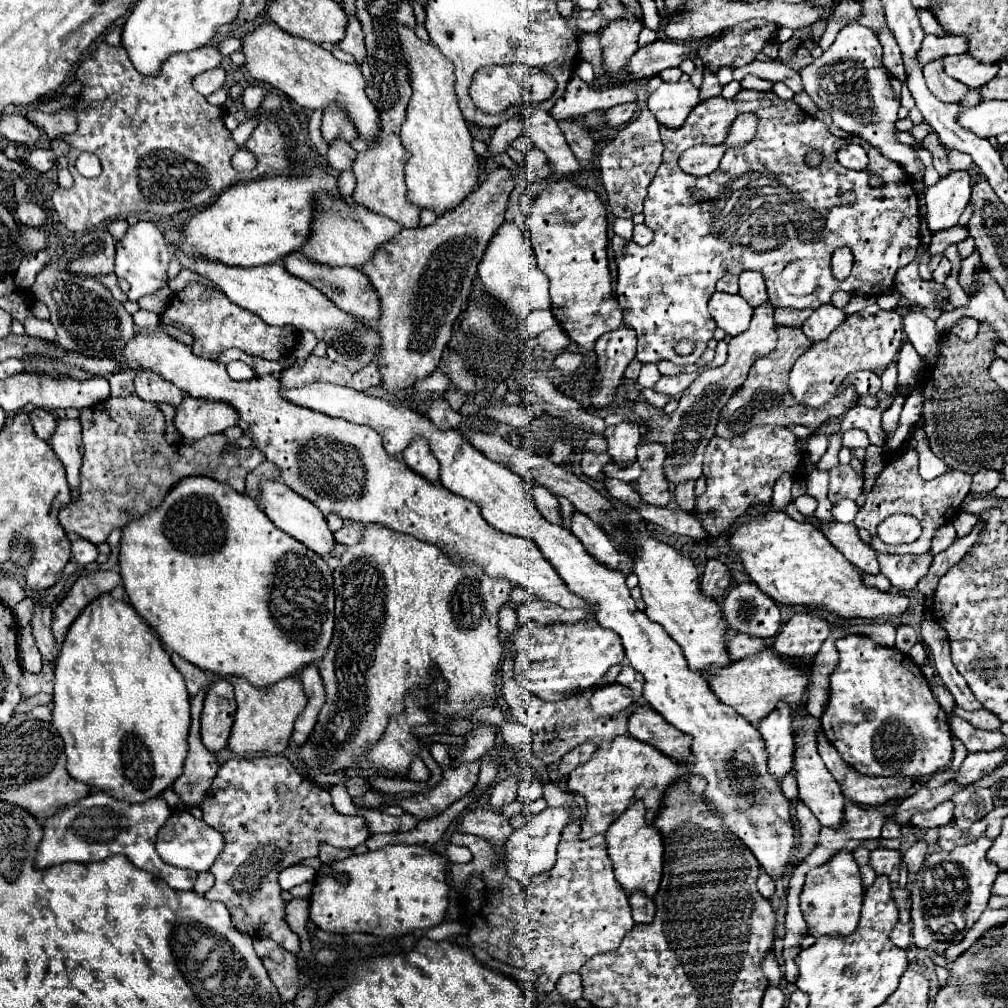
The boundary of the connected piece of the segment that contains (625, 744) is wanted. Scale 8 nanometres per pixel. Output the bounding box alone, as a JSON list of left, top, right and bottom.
[567,737,689,839]

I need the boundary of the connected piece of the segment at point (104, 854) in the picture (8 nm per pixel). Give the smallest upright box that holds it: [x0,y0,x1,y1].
[35,791,197,889]

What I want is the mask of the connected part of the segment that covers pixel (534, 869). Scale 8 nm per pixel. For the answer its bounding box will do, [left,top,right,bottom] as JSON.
[505,807,571,887]

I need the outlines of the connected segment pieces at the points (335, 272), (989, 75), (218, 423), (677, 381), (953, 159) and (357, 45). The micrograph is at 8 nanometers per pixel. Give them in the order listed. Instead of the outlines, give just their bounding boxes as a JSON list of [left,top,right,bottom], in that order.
[[283,251,379,327],[943,53,999,87],[175,399,235,439],[653,373,691,397],[947,151,973,171],[339,17,365,63]]

